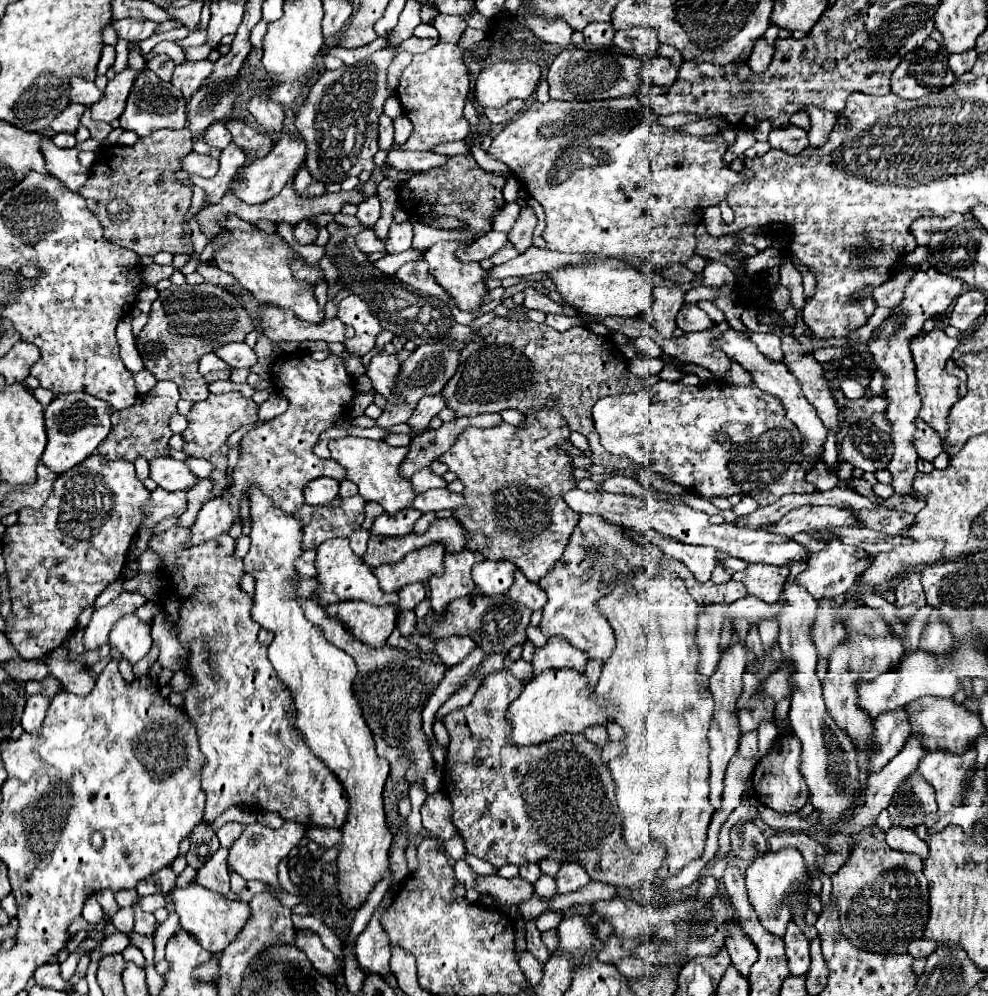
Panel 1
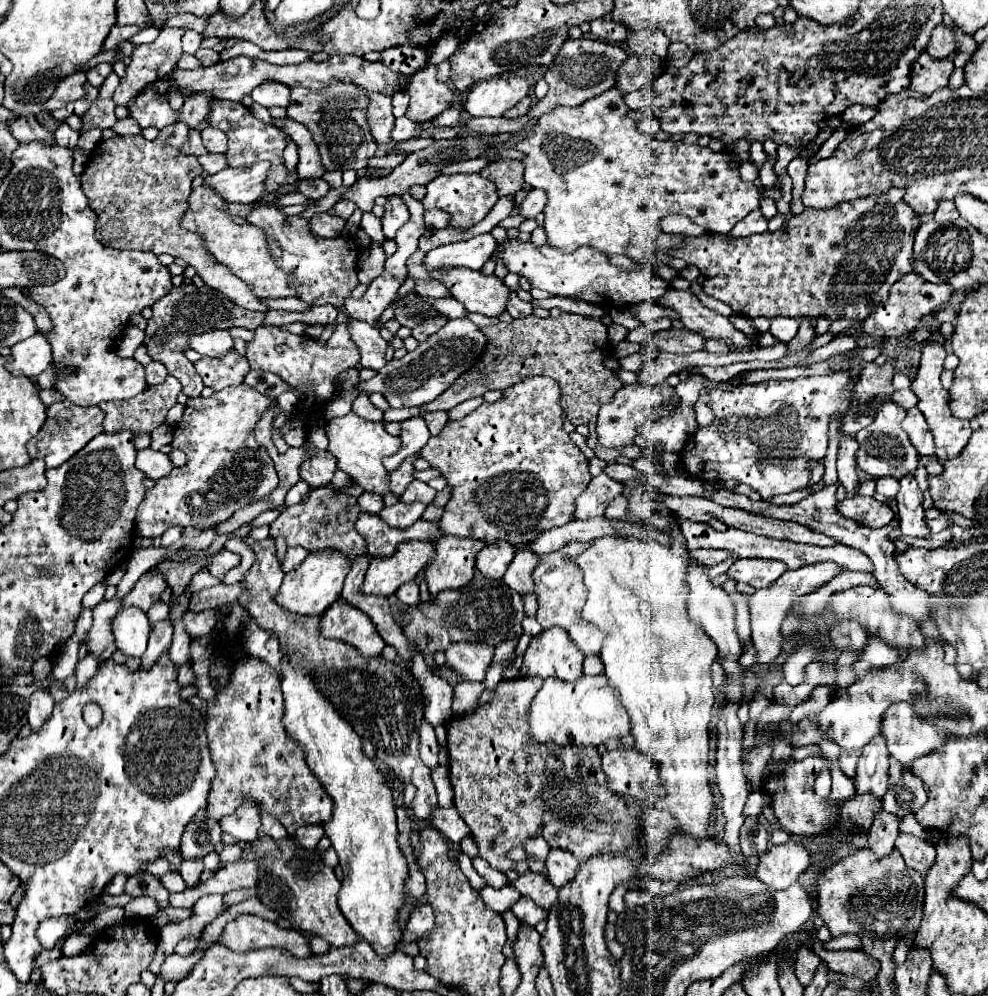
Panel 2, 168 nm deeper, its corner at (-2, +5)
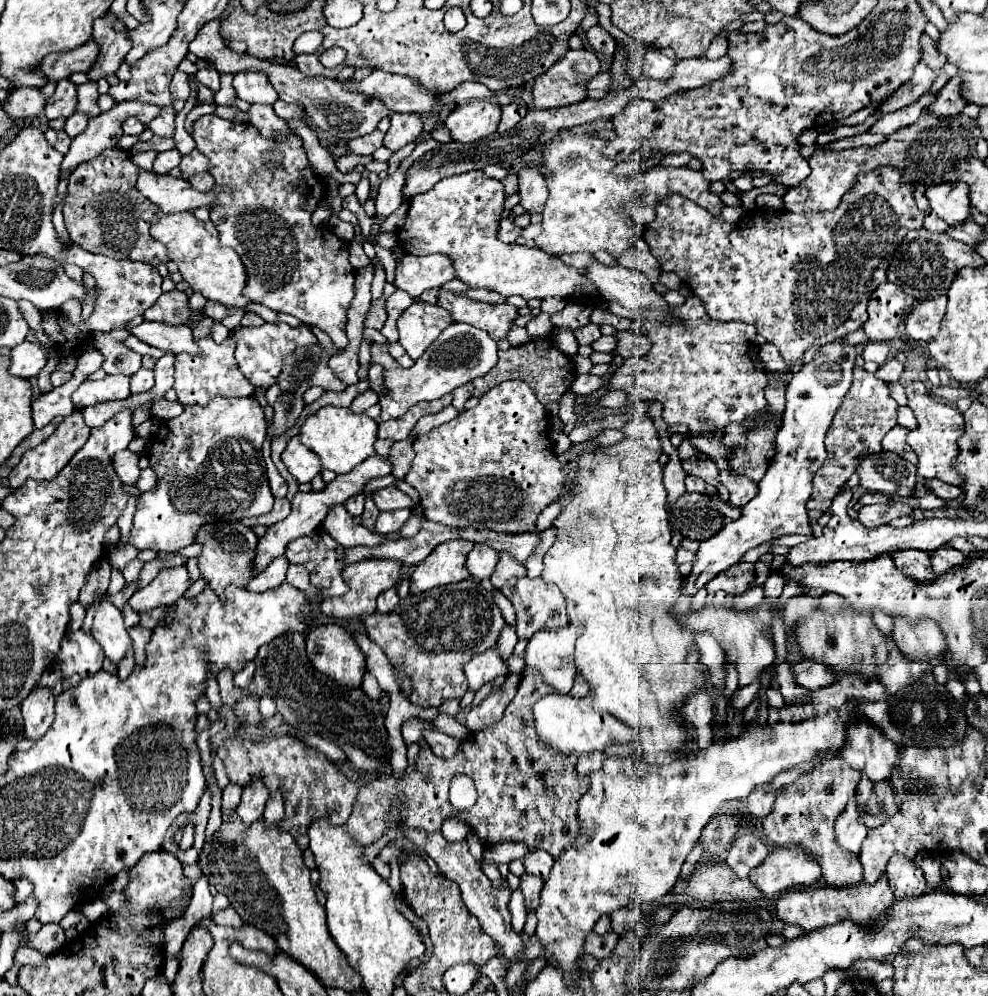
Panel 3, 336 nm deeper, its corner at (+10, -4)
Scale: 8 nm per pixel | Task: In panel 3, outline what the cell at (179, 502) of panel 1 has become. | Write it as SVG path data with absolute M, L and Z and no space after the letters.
M215 396L207 406L187 406L181 416L161 422L159 432L151 438L149 460L157 474L155 490L139 496L133 516L129 542L139 548L177 552L195 542L197 532L215 520L241 520L271 512L273 494L267 480L267 468L261 456L261 444L267 434L267 422L259 402L249 398Z

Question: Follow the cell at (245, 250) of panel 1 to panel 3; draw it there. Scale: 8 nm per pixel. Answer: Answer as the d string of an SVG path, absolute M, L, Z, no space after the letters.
M157 212L151 220L151 236L159 242L163 242L169 250L169 258L179 266L179 272L183 276L183 280L195 290L201 292L205 298L209 300L217 300L225 306L247 306L249 300L243 296L243 288L247 286L247 268L241 262L241 256L233 250L233 248L225 248L219 246L219 232L211 222L201 222L193 216L193 212L177 212L177 214L165 214L165 212Z

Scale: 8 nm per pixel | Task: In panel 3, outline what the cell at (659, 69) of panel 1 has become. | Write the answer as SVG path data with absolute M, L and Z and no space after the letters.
M601 72L597 74L589 84L587 84L587 90L589 90L589 98L603 98L607 96L607 92L611 90L611 72Z

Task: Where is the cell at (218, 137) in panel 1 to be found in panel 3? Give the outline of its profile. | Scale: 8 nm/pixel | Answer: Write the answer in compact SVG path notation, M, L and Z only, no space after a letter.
M195 148L195 150L191 150L189 154L183 156L179 168L181 168L181 172L183 172L183 178L187 180L191 174L197 174L197 172L207 170L207 168L209 168L209 160L207 160L207 156L205 156L203 152L199 152L199 150Z

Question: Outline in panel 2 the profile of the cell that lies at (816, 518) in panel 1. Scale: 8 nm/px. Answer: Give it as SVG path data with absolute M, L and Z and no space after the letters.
M855 495L853 499L837 503L837 509L841 511L843 517L853 519L865 527L885 527L895 517L893 509L887 503L863 495Z

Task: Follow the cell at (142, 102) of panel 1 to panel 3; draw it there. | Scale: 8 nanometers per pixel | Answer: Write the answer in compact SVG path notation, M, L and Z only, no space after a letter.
M127 118L127 120L123 122L123 134L137 136L137 134L141 134L145 128L147 128L147 126L145 126L145 124L141 124L141 122L139 122L139 120L135 120L135 118Z

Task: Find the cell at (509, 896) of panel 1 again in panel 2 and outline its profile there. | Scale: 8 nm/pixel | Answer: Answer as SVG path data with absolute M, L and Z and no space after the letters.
M527 871L519 879L515 879L511 885L515 885L523 897L531 897L545 911L549 911L557 901L557 889L549 883L549 879L543 873Z

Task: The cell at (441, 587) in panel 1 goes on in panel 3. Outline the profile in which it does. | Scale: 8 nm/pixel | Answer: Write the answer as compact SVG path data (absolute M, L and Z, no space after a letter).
M449 540L439 544L421 564L415 566L409 592L421 594L435 586L445 586L469 578L465 560L471 550L473 544L467 540Z

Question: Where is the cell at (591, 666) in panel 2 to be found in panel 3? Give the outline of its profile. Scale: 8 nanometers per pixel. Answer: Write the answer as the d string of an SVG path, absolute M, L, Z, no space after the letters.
M581 674L575 676L575 682L573 682L573 688L571 688L569 694L571 694L571 696L577 696L577 698L589 694L589 684L587 684L587 680L583 680Z

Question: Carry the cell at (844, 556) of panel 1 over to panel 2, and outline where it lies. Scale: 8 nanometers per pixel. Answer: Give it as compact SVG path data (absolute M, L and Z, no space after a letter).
M817 563L807 565L795 571L785 571L775 583L771 583L767 589L757 589L755 593L747 595L747 605L751 613L751 631L753 631L753 645L757 649L757 661L759 663L773 663L777 655L783 649L783 635L781 635L781 623L789 613L789 607L793 605L793 599L797 599L803 593L815 591L819 585L829 583L835 575L839 575L839 567L835 563Z

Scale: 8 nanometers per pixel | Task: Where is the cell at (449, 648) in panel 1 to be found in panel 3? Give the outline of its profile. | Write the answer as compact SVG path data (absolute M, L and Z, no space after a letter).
M495 648L485 650L483 654L473 656L473 660L469 660L465 666L465 676L469 680L469 690L477 692L483 684L493 682L497 676L507 676L507 666L501 660L501 656L497 654Z

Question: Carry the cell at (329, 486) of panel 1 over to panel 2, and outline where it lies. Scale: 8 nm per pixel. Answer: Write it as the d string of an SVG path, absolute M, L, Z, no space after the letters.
M305 441L303 447L311 453L309 459L305 459L301 465L299 465L299 475L301 479L309 485L309 487L319 487L319 485L325 485L333 479L333 473L337 469L337 463L335 463L335 457L329 453L329 451L321 451L317 449L313 443Z

